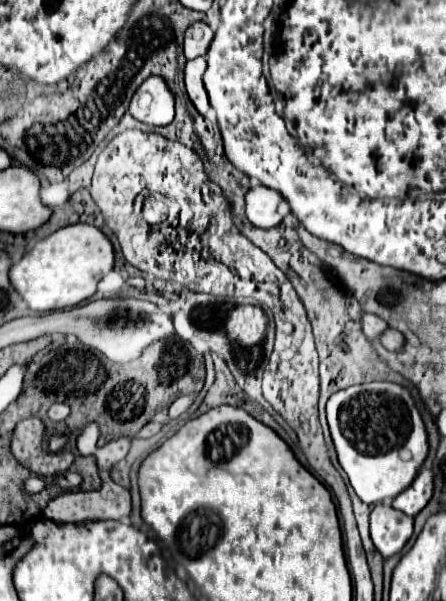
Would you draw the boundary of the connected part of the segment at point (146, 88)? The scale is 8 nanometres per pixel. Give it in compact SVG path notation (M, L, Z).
M159 76L145 80L133 94L129 114L147 126L167 126L175 116L173 94Z

